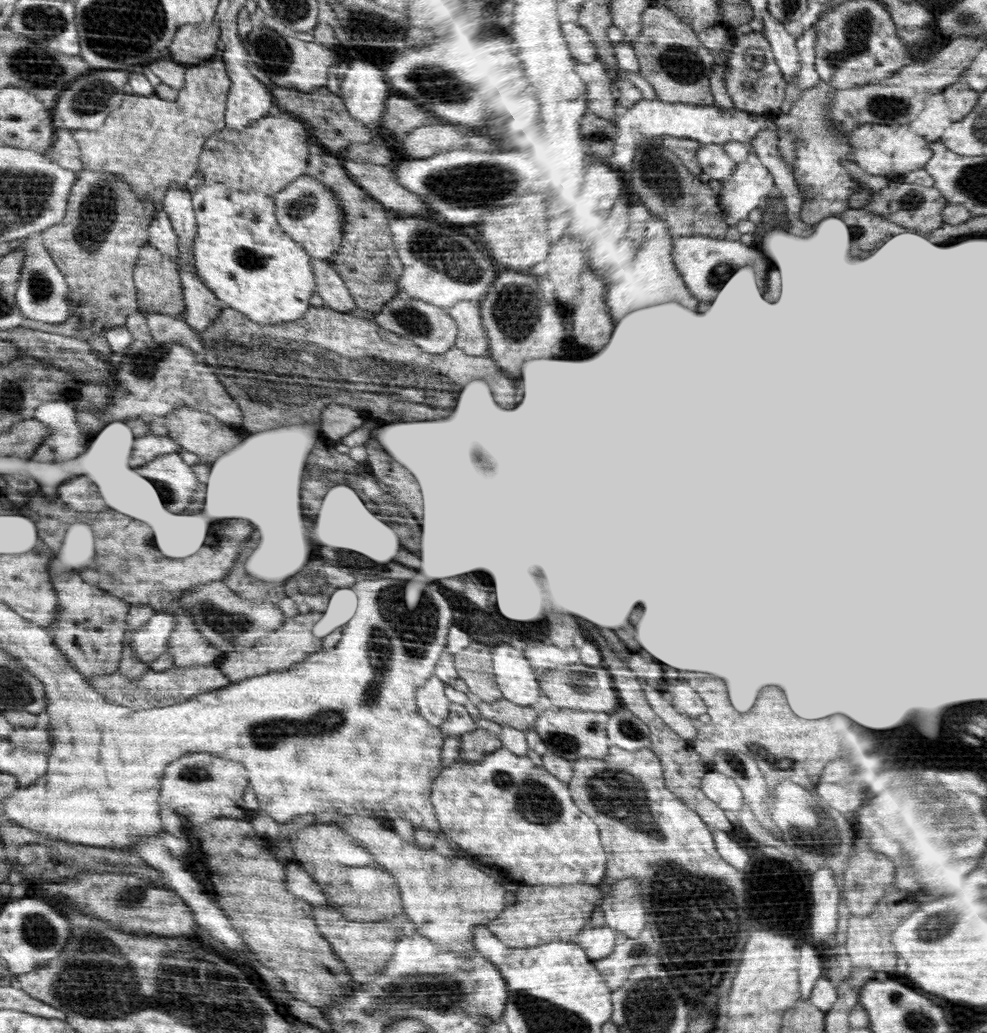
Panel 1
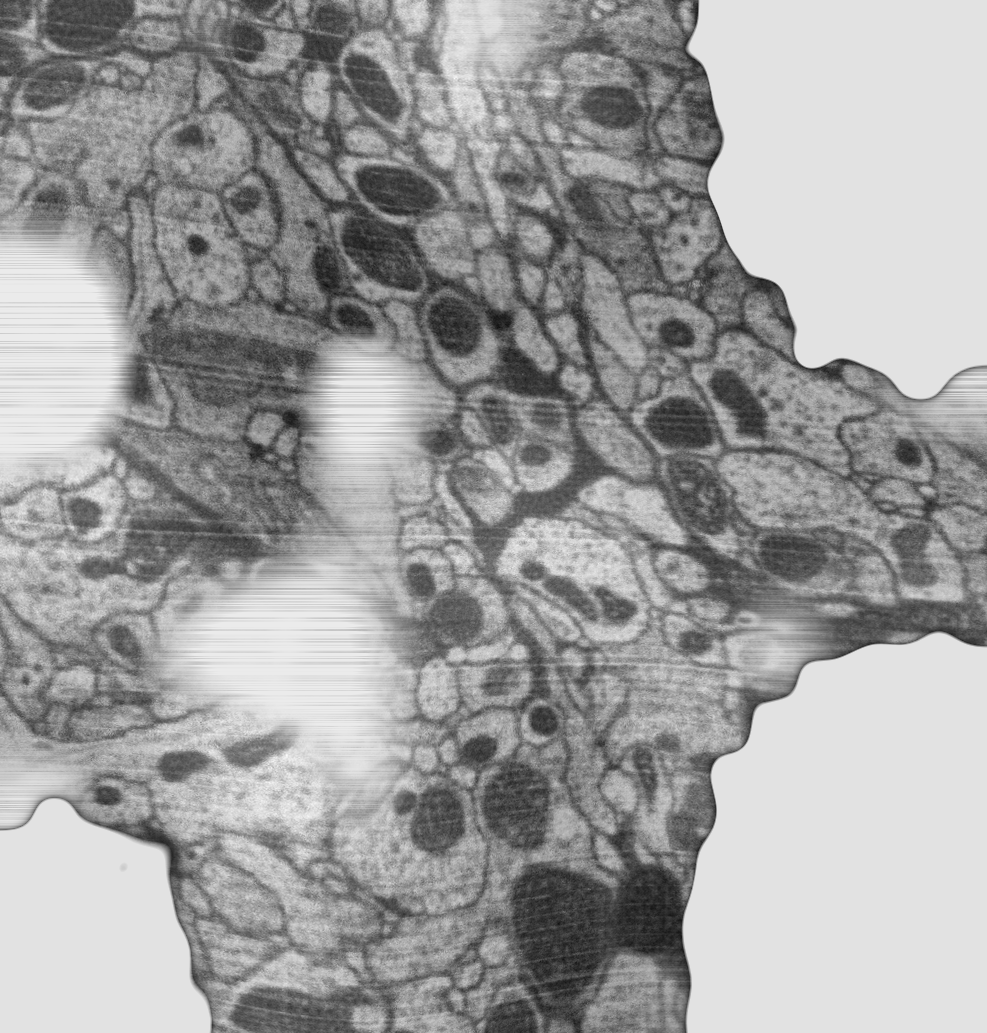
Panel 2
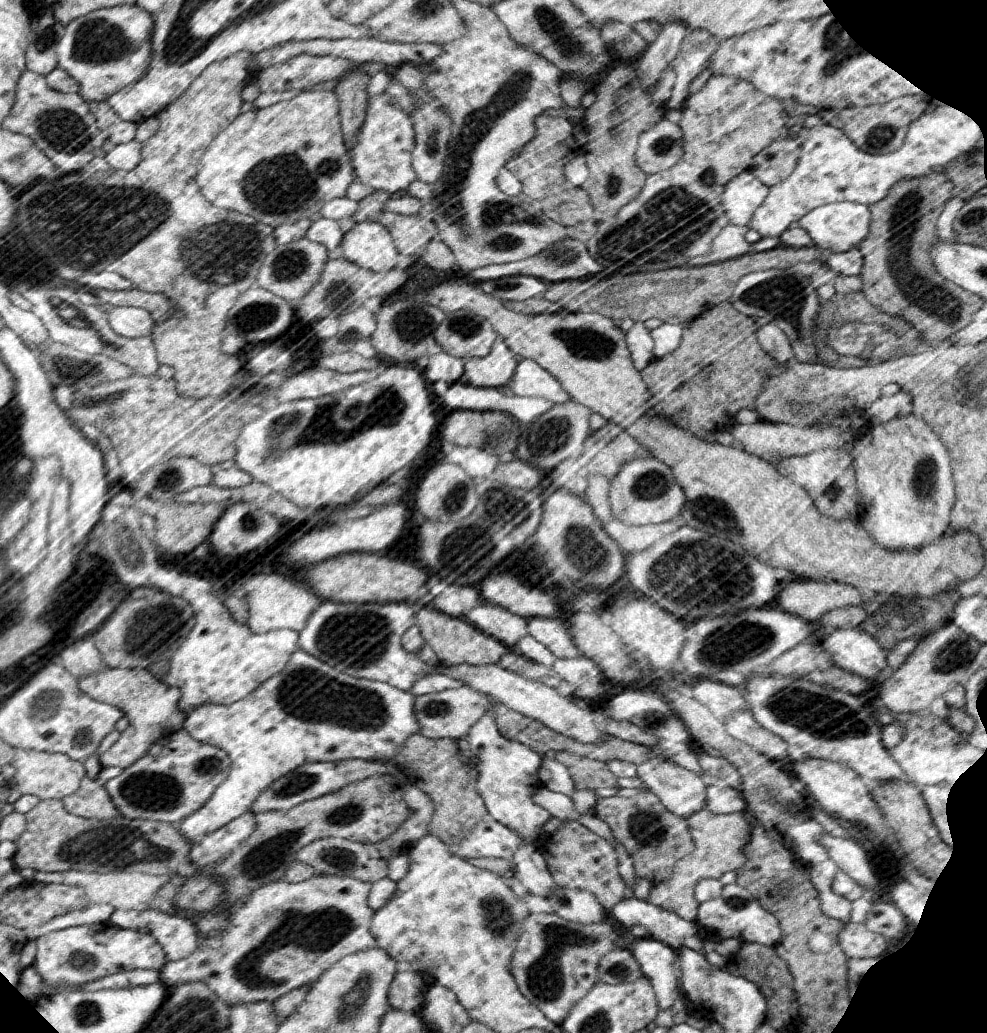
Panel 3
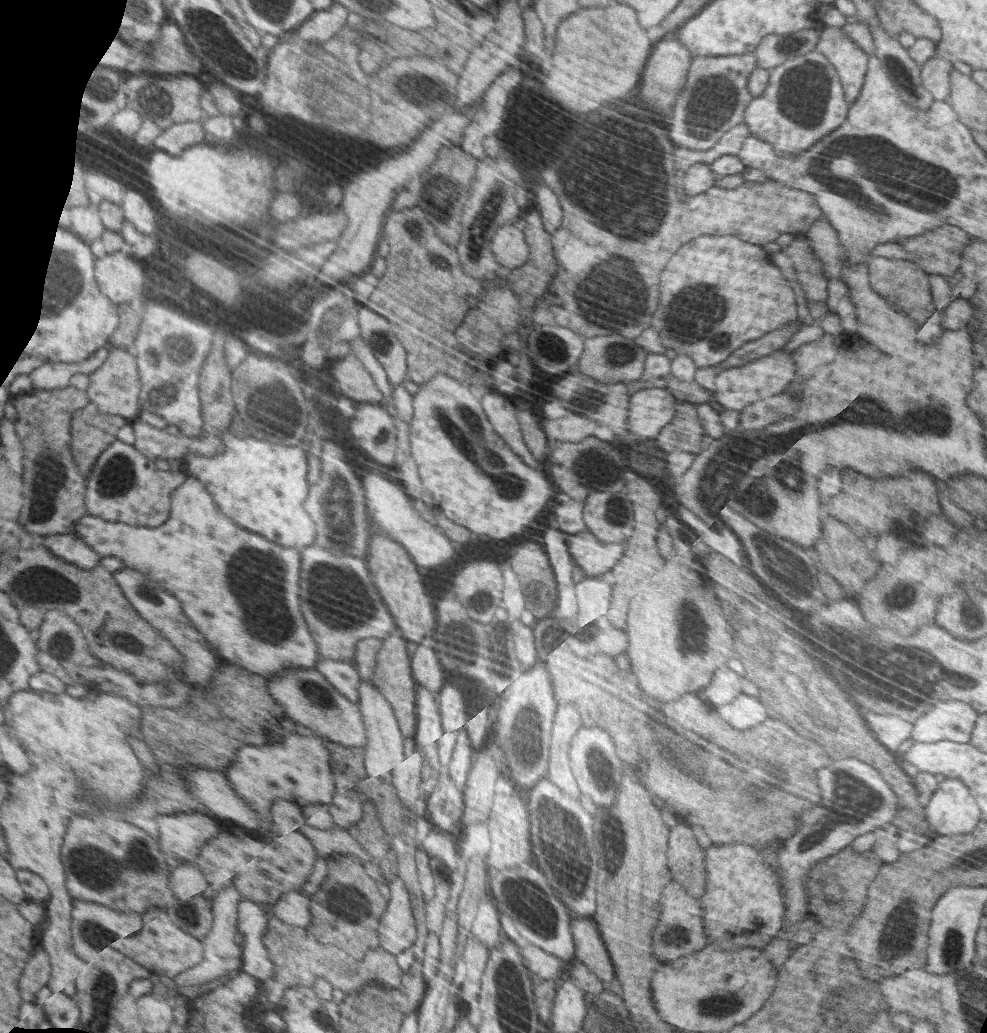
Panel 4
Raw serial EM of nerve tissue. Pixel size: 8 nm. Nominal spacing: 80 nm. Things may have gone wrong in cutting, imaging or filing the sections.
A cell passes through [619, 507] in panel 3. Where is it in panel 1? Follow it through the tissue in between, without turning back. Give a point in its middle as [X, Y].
[431, 328]

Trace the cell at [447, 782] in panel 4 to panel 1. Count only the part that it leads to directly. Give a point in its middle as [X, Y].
[602, 192]

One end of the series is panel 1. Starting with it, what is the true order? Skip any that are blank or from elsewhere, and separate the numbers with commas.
1, 2, 4, 3

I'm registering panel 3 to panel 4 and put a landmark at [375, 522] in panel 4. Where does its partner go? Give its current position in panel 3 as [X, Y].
[313, 572]

